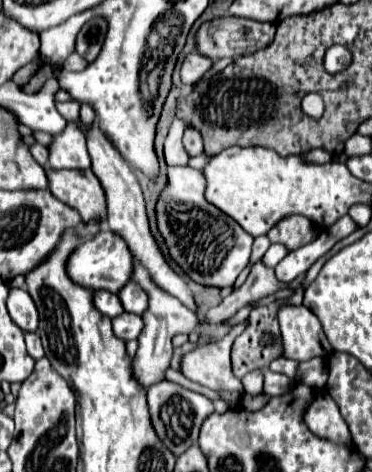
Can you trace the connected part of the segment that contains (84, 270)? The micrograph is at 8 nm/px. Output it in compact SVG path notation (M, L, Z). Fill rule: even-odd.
M101 229L91 241L81 243L77 251L73 251L73 255L67 261L67 273L75 283L87 289L105 289L119 293L121 287L125 287L133 277L133 257L119 235L113 235L109 229Z

